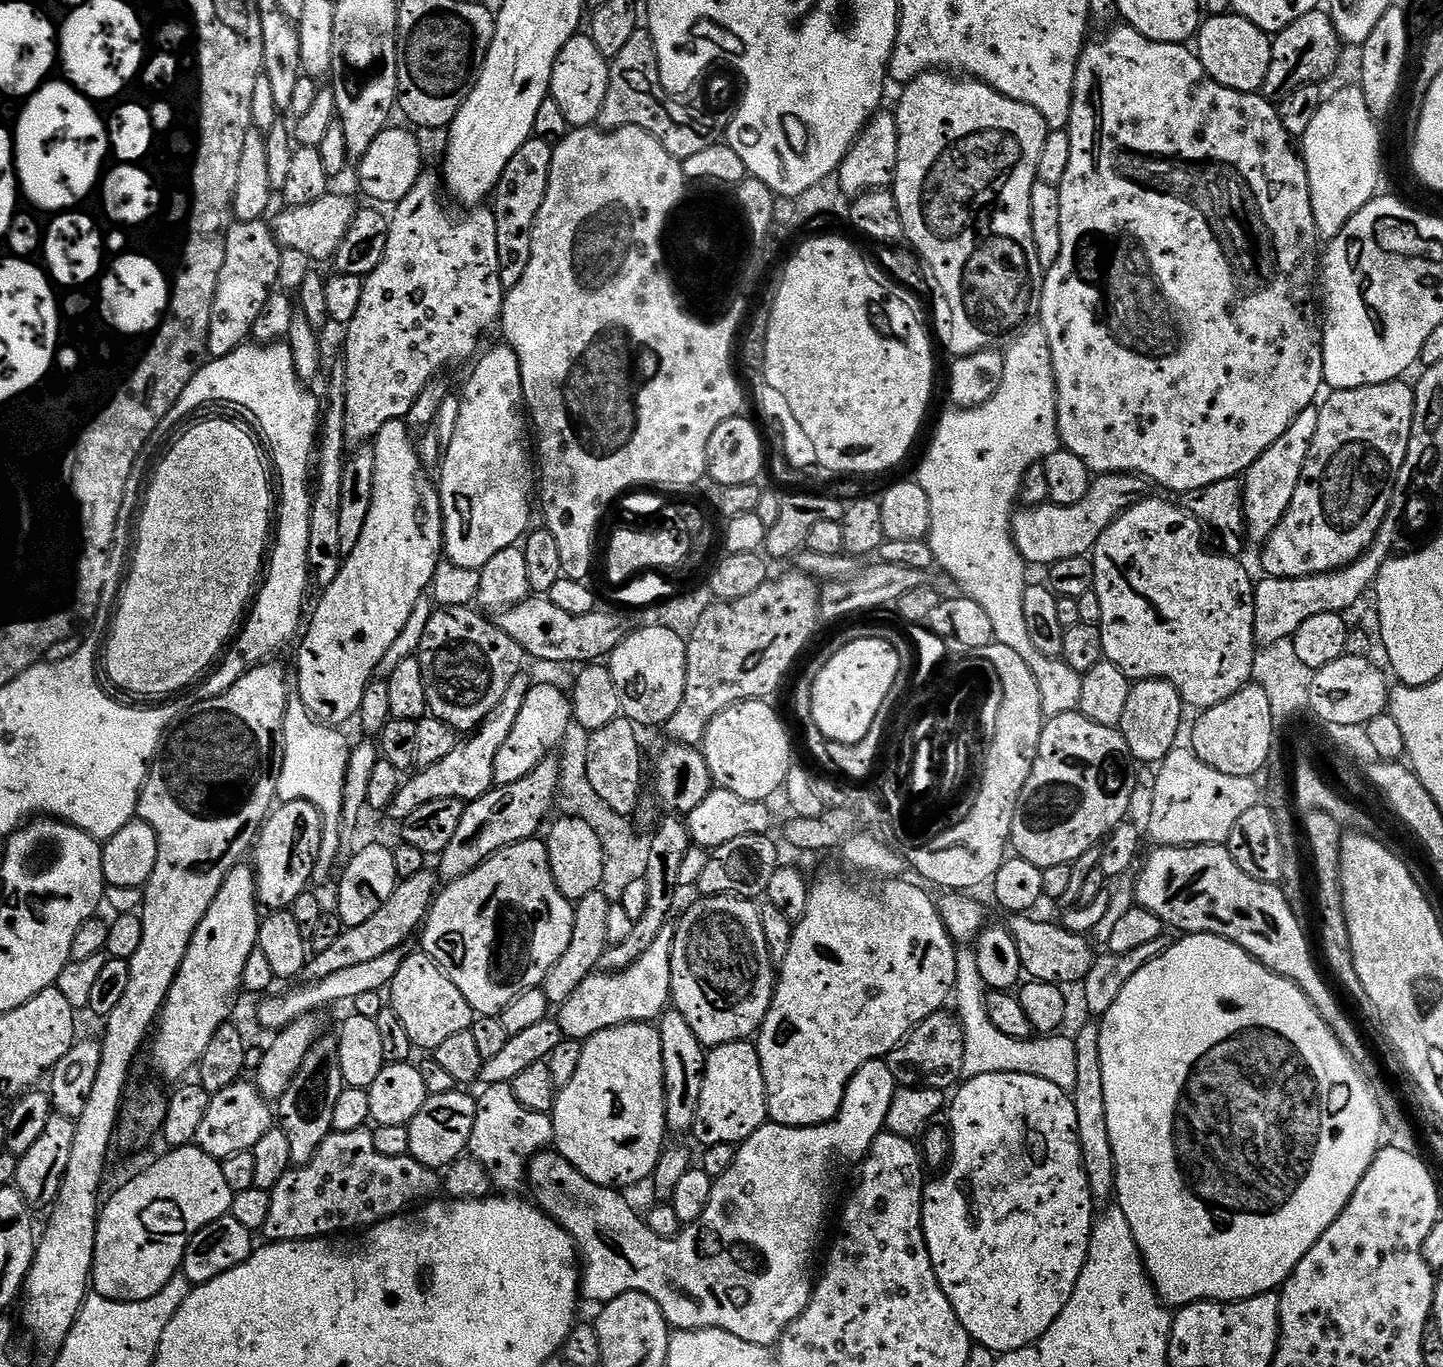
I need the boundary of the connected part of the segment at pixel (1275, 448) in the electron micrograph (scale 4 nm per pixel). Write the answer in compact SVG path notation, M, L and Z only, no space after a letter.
M1314 404L1301 411L1287 432L1260 454L1244 474L1242 524L1243 527L1245 524L1249 538L1257 544L1267 539L1289 505L1294 491L1293 481L1296 481L1297 465L1301 462L1302 446L1315 434L1319 412L1319 407Z

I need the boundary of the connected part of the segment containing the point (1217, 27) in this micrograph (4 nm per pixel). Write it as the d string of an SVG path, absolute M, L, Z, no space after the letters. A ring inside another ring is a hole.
M1216 12L1216 20L1210 20L1200 36L1202 44L1202 54L1208 64L1205 73L1211 76L1217 83L1226 85L1239 92L1259 93L1264 82L1269 65L1274 59L1272 55L1272 43L1270 36L1266 36L1261 30L1261 25L1257 21L1248 20L1245 16L1240 16L1233 12ZM1220 30L1227 30L1230 36L1230 46L1227 58L1218 65L1218 50L1220 50ZM1217 66L1217 68L1209 68Z

